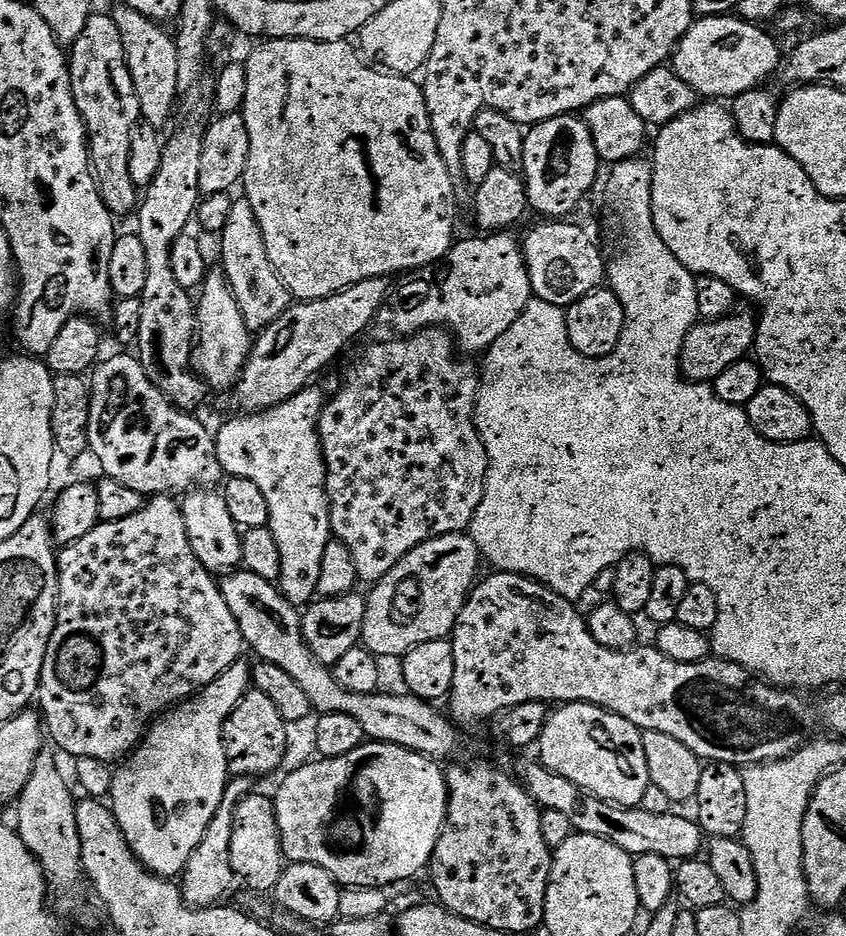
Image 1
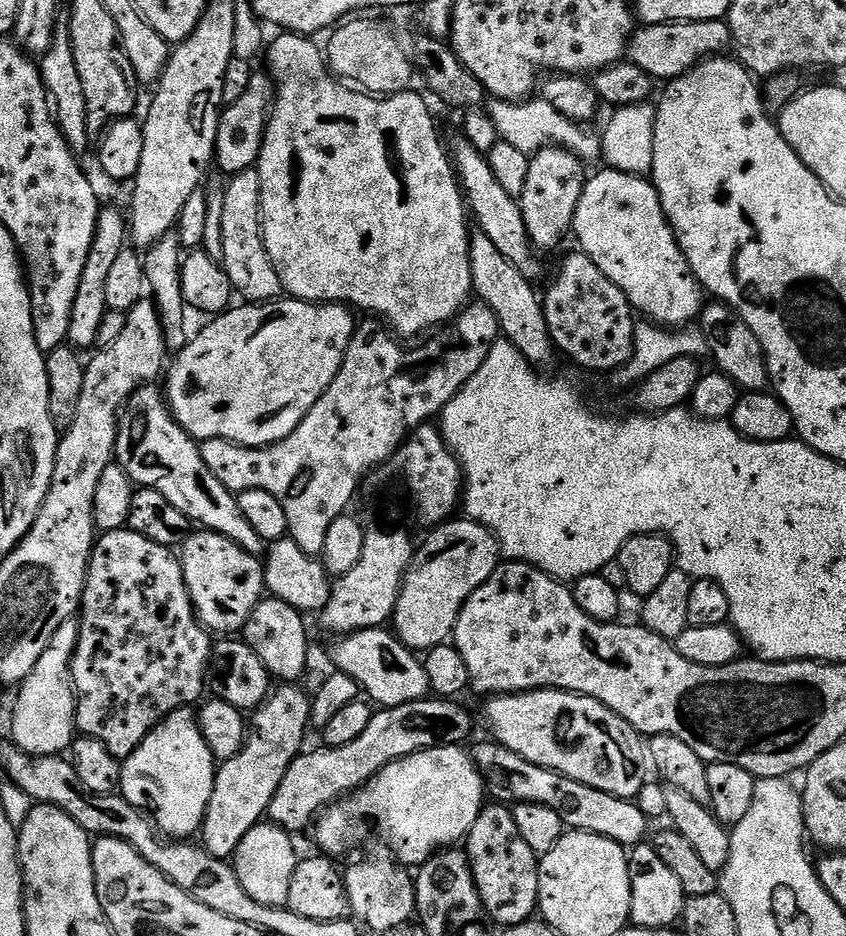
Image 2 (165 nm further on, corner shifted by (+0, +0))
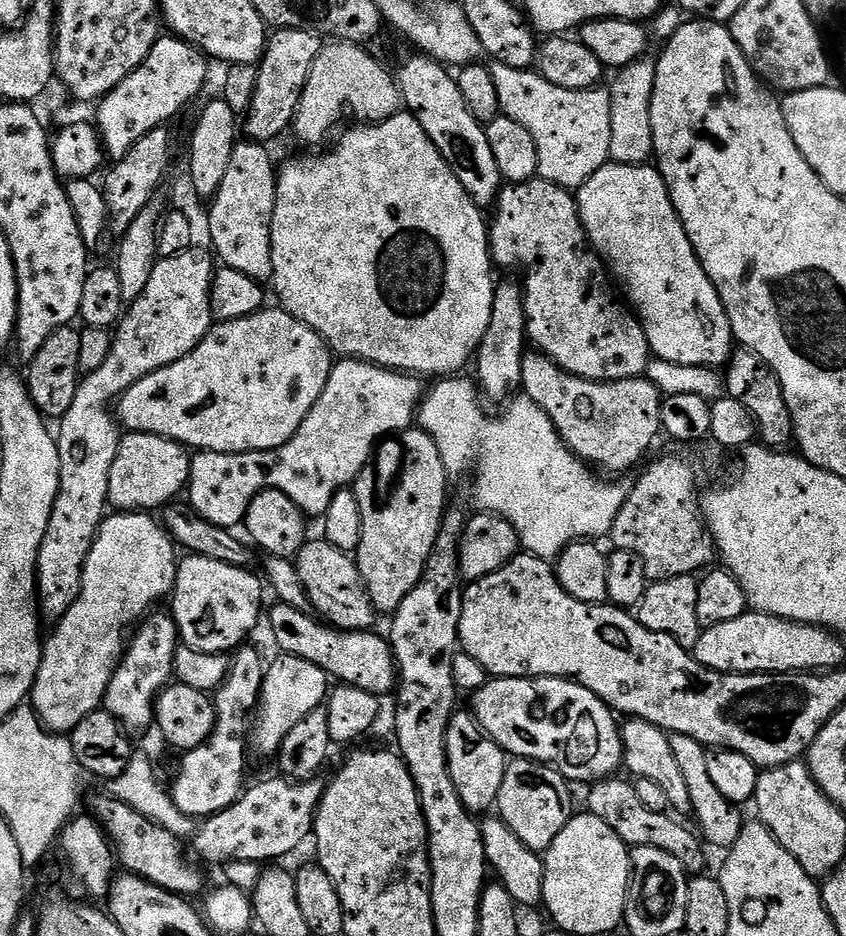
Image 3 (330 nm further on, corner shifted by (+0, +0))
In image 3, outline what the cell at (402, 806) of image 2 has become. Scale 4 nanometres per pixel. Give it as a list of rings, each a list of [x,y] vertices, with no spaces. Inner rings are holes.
[[[457,711],[448,724],[448,769],[468,811],[481,814],[480,812],[495,805],[510,760],[504,749],[498,746],[498,742],[484,733],[484,727],[476,721],[475,715],[465,712]]]

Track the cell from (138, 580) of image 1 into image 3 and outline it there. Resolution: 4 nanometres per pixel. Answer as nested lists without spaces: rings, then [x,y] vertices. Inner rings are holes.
[[[167,611],[158,612],[140,621],[110,678],[110,686],[104,692],[103,711],[109,712],[129,734],[153,727],[156,699],[174,680],[174,654],[178,647],[176,622]]]

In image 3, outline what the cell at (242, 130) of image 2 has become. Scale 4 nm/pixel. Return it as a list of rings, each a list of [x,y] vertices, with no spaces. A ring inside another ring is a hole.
[[[281,28],[273,31],[268,37],[268,44],[264,48],[264,57],[259,62],[258,86],[254,86],[254,98],[250,102],[248,111],[242,116],[242,132],[249,141],[267,145],[268,140],[276,140],[284,131],[293,127],[296,111],[302,98],[302,90],[306,90],[306,78],[310,78],[310,70],[314,66],[314,58],[318,58],[322,47],[322,40],[315,32],[303,28]]]

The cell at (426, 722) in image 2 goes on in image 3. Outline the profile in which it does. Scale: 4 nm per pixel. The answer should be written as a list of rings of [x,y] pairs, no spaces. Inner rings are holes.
[[[316,778],[298,781],[275,779],[264,780],[253,788],[252,785],[245,787],[232,805],[207,817],[201,823],[204,825],[195,829],[191,837],[192,844],[196,847],[195,855],[205,865],[228,864],[231,860],[237,860],[237,865],[240,866],[264,866],[269,862],[280,862],[283,861],[280,860],[283,856],[290,855],[307,836],[309,839],[313,835],[316,807],[324,796],[325,785],[319,784],[319,779]]]

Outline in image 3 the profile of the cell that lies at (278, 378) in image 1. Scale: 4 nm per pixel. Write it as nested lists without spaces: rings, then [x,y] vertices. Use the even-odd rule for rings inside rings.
[[[268,306],[259,312],[250,314],[246,318],[217,323],[205,334],[200,345],[190,354],[186,354],[178,362],[174,362],[170,366],[166,366],[146,378],[134,382],[134,386],[130,386],[120,396],[118,420],[128,432],[145,432],[155,436],[164,436],[168,440],[177,440],[177,442],[189,449],[201,452],[265,452],[285,444],[298,430],[298,426],[302,426],[306,414],[310,414],[314,402],[318,402],[318,398],[322,398],[322,390],[326,390],[326,382],[332,373],[333,363],[334,353],[332,349],[328,347],[325,340],[314,329],[302,322],[298,322],[298,318],[294,318],[289,312],[285,312],[283,308],[279,306],[271,308],[271,306]]]

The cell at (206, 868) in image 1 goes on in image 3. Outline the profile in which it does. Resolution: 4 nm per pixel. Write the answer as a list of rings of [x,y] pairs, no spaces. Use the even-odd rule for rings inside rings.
[[[277,655],[277,660],[264,669],[264,681],[260,691],[260,703],[256,705],[256,714],[252,721],[250,748],[260,756],[275,757],[279,753],[282,742],[286,742],[286,734],[310,714],[310,710],[321,707],[327,701],[330,691],[330,677],[314,662],[306,662],[306,658]]]

